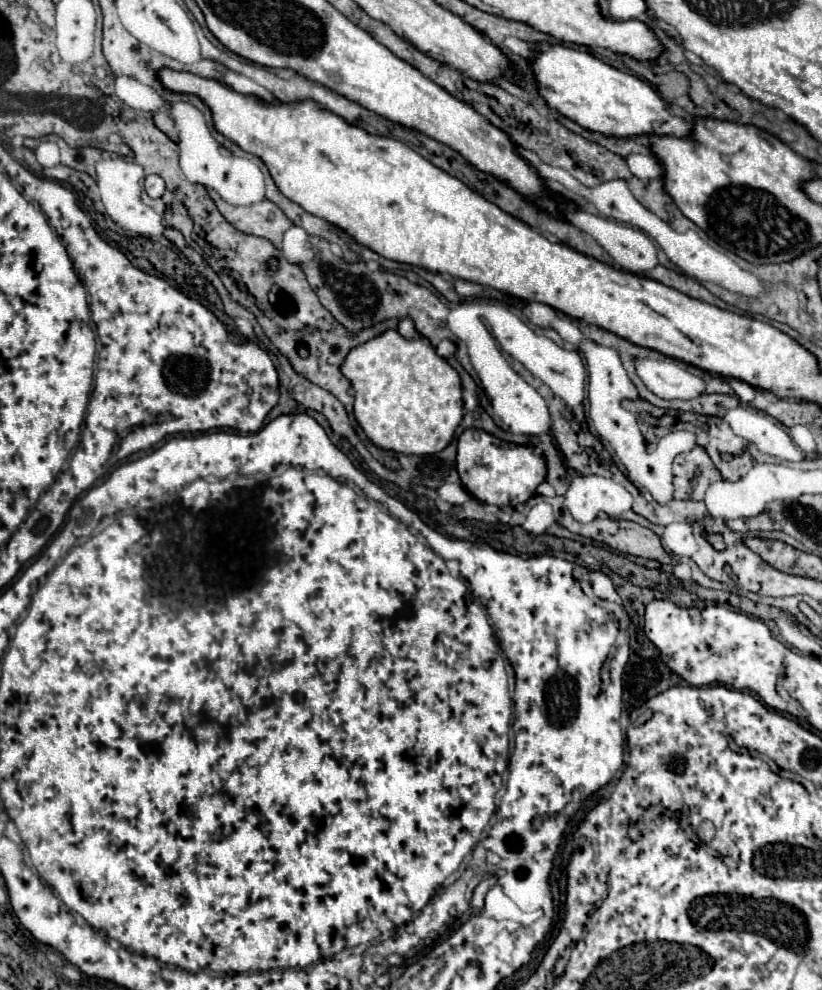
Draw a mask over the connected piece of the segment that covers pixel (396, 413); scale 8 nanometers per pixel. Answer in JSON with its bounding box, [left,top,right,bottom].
[342,330,464,454]

